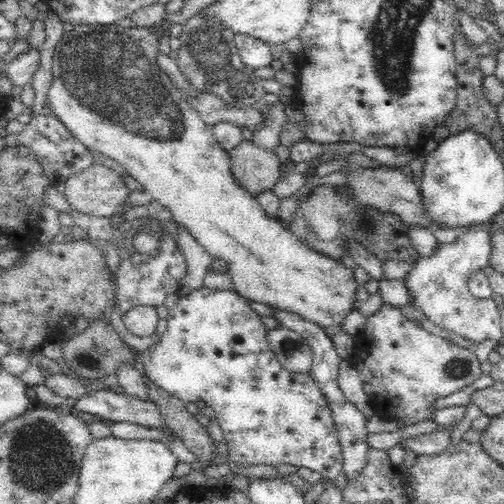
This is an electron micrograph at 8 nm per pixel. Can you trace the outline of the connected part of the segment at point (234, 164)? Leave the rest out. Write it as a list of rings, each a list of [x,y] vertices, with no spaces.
[[[244,139],[228,154],[232,175],[250,194],[256,196],[259,192],[272,190],[280,180],[280,160],[274,151]]]

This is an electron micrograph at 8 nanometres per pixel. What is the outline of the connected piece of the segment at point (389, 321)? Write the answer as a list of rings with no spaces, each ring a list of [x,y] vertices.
[[[382,304],[368,316],[364,330],[354,340],[355,348],[349,360],[360,370],[362,383],[372,385],[371,405],[382,418],[403,424],[401,428],[431,420],[436,410],[431,404],[435,400],[462,390],[482,375],[474,349],[460,348],[431,334],[390,304]]]

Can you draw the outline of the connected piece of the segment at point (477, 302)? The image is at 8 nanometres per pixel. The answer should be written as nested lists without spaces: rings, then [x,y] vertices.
[[[486,228],[461,231],[454,242],[438,243],[437,249],[430,256],[417,258],[403,278],[412,295],[412,305],[422,312],[426,319],[456,336],[477,344],[488,339],[499,341],[503,338],[497,301],[476,298],[468,289],[470,274],[489,265],[491,233],[492,231]]]

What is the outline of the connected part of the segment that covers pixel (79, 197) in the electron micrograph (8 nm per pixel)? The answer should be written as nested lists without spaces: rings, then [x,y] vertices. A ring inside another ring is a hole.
[[[98,162],[67,178],[62,189],[74,210],[100,218],[113,217],[128,198],[123,177]]]

